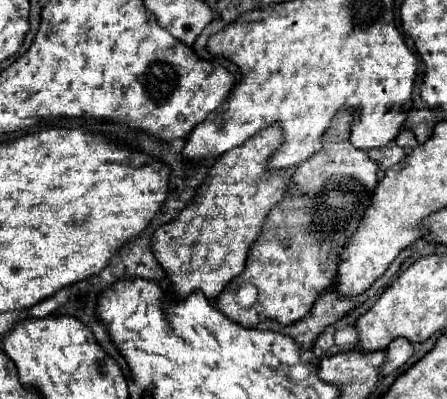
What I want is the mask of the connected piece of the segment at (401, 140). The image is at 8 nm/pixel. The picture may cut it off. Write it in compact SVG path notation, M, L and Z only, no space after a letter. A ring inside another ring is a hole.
M400 130L400 134L396 136L396 144L398 146L402 146L402 148L406 148L406 150L410 150L410 148L416 148L418 146L418 140L416 140L416 136L410 132L410 130Z

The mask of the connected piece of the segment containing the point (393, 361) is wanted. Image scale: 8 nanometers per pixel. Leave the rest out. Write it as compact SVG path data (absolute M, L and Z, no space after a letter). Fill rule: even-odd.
M396 338L396 340L386 348L386 352L388 352L388 360L384 360L384 368L382 368L384 376L386 376L386 374L392 374L392 372L398 370L400 366L404 366L404 364L408 362L408 358L414 354L414 346L412 346L412 342L406 340L406 338Z

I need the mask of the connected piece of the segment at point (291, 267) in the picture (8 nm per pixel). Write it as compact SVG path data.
M342 108L324 138L324 148L296 168L286 198L268 214L262 234L250 248L244 268L246 276L238 278L238 282L256 282L256 302L250 308L238 306L234 300L228 300L234 290L224 290L216 300L216 308L230 320L248 328L254 328L260 320L278 320L288 326L310 312L318 292L332 286L340 250L358 228L378 184L378 162L366 150L350 144L352 122L354 110Z

